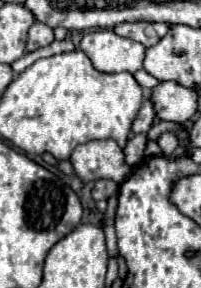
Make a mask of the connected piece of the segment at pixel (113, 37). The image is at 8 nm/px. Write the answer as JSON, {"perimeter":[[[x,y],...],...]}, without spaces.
{"perimeter":[[[113,30],[87,32],[79,44],[95,70],[99,72],[137,72],[143,68],[145,46],[141,42],[117,36]]]}

